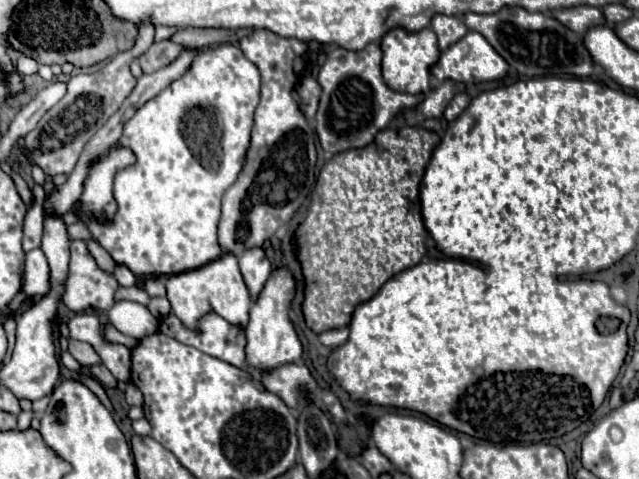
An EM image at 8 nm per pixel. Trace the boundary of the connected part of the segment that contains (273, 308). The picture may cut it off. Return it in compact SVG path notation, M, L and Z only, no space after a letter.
M281 267L273 271L269 281L265 283L265 289L261 291L259 299L253 303L249 311L249 325L245 329L245 339L247 339L245 361L249 367L255 367L257 371L271 371L281 365L295 363L303 353L301 341L287 315L293 299L293 287L295 287L295 279L287 269Z

